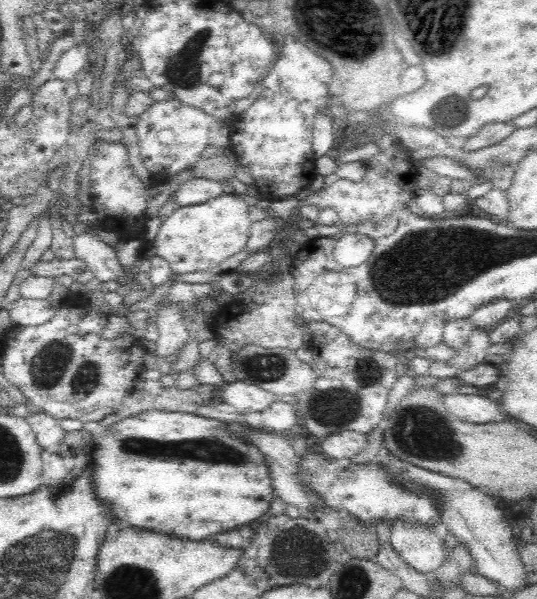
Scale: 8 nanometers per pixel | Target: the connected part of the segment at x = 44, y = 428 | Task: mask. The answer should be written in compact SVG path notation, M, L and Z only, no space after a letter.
M32 409L26 416L26 421L32 427L38 445L46 452L58 453L59 445L64 441L64 429L59 421L44 412Z

